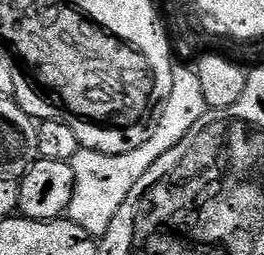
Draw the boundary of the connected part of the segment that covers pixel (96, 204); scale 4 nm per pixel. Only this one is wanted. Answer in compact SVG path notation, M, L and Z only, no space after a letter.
M173 67L173 90L169 90L169 98L159 109L145 143L137 146L137 150L129 150L129 154L101 154L97 150L80 147L79 153L72 158L73 198L65 213L66 219L81 226L81 230L88 232L92 238L103 237L125 198L129 198L133 186L145 178L149 166L153 166L161 154L169 154L169 150L173 150L173 146L177 146L177 142L181 142L181 138L185 138L197 122L201 122L207 111L205 93L194 67Z

